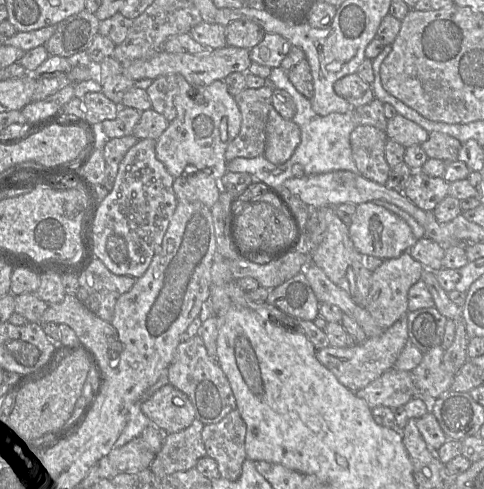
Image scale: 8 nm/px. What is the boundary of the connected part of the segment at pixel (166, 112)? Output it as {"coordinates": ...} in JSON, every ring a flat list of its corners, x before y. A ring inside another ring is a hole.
{"coordinates":[[170,74,152,80,146,92,151,101,151,109,162,114,167,120,172,121,176,116,174,96,178,89,178,78,180,74]]}

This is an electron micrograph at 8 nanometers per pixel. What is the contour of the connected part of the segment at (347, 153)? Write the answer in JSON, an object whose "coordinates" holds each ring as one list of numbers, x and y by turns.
{"coordinates":[[281,67,271,68,267,80,276,88,288,92,296,107,295,114,291,120,299,126,301,140,289,159,290,164,294,165,293,173,295,176,303,177,305,175,322,174,339,170,358,173,357,166,352,157,350,144,350,135,357,125,351,120,350,112,347,114,331,113,326,116,318,115,312,109,310,100,297,91,290,82,287,71]]}

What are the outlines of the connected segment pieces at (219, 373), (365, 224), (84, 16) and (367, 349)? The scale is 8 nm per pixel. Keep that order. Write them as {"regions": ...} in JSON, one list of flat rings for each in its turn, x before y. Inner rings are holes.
{"regions":[[[198,335,181,341,167,372,169,384,187,395,195,409,195,419,204,425,215,424,236,409,235,396,227,377,215,358,208,355,203,339]],[[375,202,358,204,352,223,348,227,350,238,361,254,382,260,401,256,417,241,411,228,402,218]],[[83,10,59,24,53,35,44,44,49,55,70,57,86,51,99,33,100,20,95,14]],[[404,317,388,327,380,336,367,338,362,344,353,344,346,348,329,346,316,350,315,356,343,386,355,393,392,368,407,341,407,319]]]}

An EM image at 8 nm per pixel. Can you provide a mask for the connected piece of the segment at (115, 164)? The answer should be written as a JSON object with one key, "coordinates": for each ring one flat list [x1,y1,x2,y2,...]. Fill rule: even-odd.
{"coordinates":[[133,135,120,138,109,138,103,141,103,156,106,162,104,179,100,184,111,192,114,187,119,165,126,153,133,147,139,139]]}

